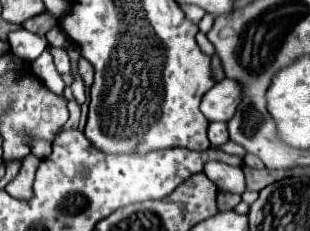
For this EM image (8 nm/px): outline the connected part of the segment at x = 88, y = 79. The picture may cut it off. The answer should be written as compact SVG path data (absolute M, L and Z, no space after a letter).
M81 59L81 61L79 61L79 73L81 73L81 77L83 77L83 81L85 81L87 89L91 89L95 69L93 69L93 65L91 65L87 59Z

